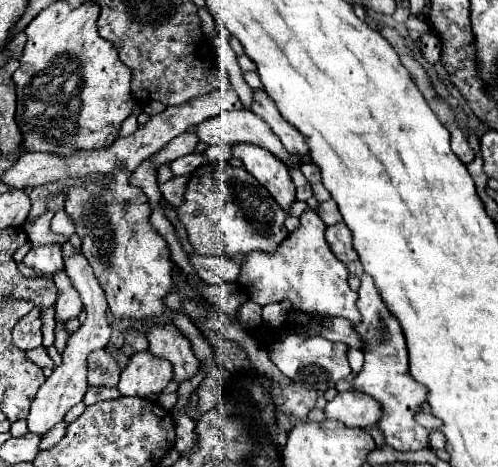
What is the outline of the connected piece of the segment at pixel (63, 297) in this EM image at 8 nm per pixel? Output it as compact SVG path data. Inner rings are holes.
M57 271L53 275L53 281L57 285L57 303L55 303L55 319L65 323L67 319L71 317L77 317L83 309L83 303L81 303L81 297L79 293L75 291L75 287L71 285L69 277L67 277L67 271Z

